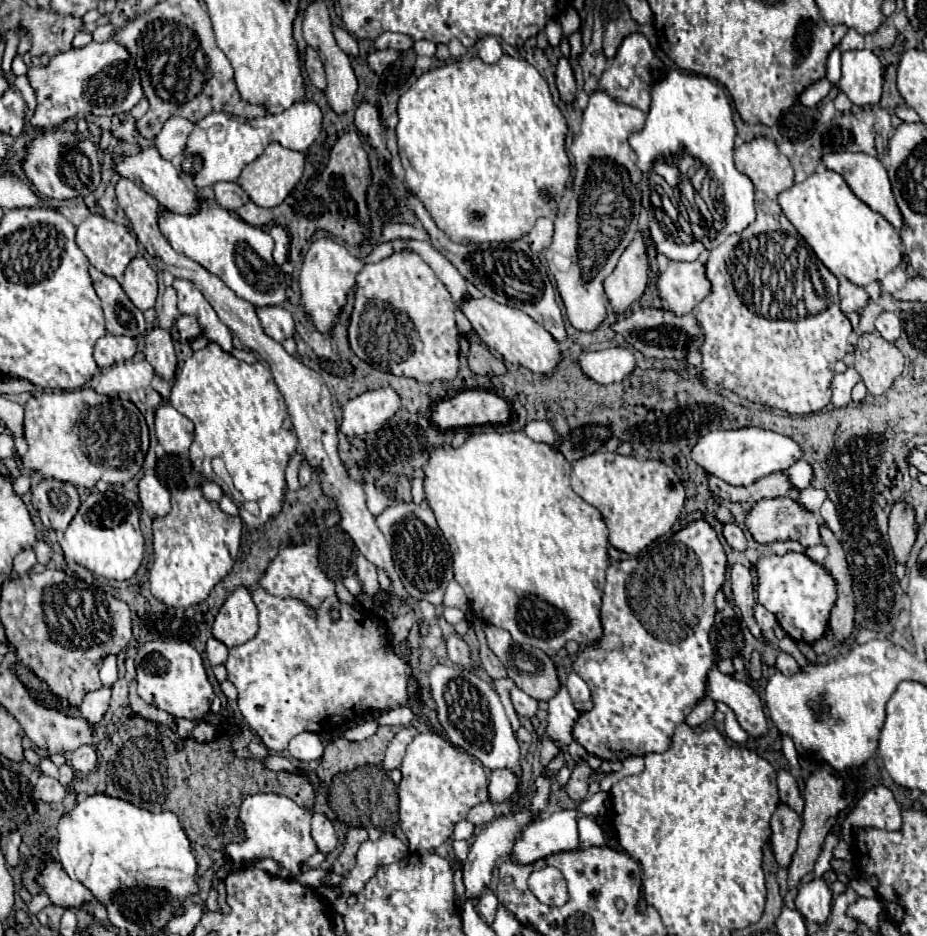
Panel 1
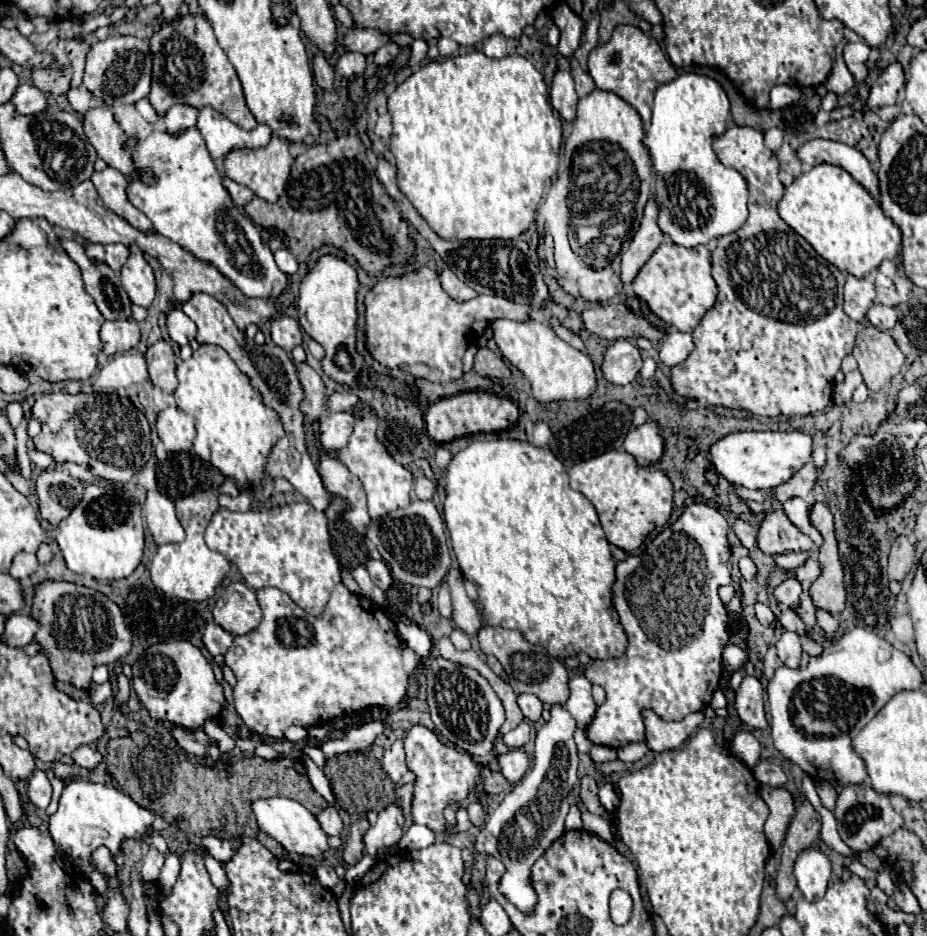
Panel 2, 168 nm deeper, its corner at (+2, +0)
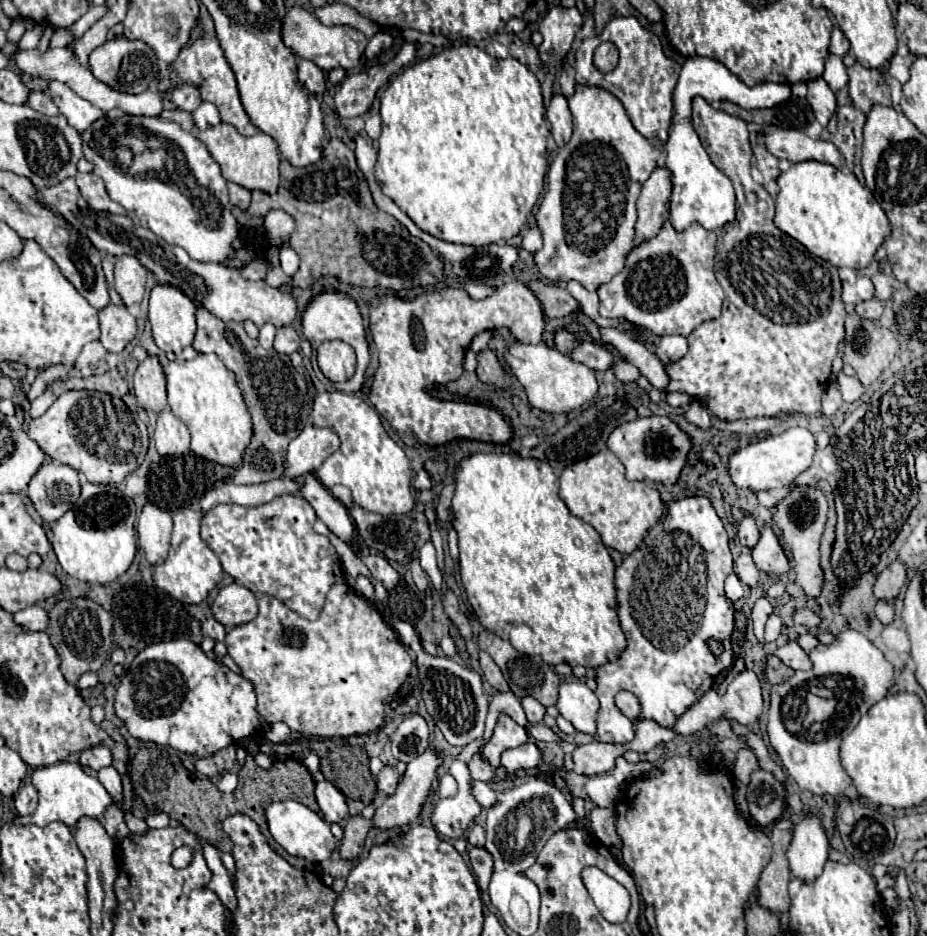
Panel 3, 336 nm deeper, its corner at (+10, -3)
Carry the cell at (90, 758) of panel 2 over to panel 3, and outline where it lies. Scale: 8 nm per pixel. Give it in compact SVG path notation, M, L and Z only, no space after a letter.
M94 746L94 748L80 752L80 764L90 766L92 770L100 770L100 768L112 764L112 754L104 746Z

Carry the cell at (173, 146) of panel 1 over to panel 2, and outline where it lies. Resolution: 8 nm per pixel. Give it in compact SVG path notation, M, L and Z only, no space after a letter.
M172 105L166 115L164 115L164 123L166 123L166 131L168 133L180 133L180 129L188 129L196 125L198 119L198 109L192 105Z

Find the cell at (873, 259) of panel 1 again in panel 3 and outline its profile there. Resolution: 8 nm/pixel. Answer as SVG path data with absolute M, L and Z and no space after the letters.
M806 160L782 172L778 186L774 224L804 244L814 256L828 260L836 268L866 268L874 260L878 246L890 236L890 224L884 210L852 172L844 174L836 166Z

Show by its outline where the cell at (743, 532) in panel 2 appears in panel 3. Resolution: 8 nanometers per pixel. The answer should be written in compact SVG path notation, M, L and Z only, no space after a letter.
M744 518L740 524L738 524L738 540L740 544L748 546L748 548L754 548L756 542L758 542L758 528L756 528L756 522L754 518Z

